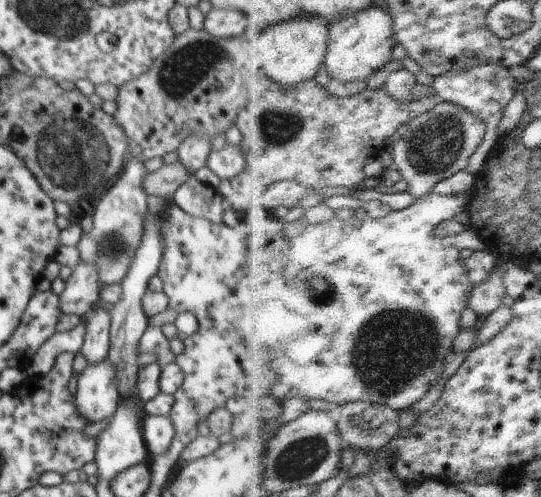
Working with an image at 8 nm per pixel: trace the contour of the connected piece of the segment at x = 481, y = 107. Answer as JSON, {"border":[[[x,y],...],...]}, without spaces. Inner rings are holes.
{"border":[[[489,64],[478,66],[472,70],[452,70],[447,75],[435,77],[433,82],[436,93],[439,95],[438,100],[441,103],[450,101],[468,108],[470,112],[475,113],[484,123],[488,125],[487,139],[484,140],[483,146],[475,154],[469,169],[479,176],[486,169],[487,163],[490,162],[491,155],[494,154],[501,137],[498,128],[506,118],[507,110],[511,107],[512,102],[520,97],[521,85],[518,80],[512,76],[509,68],[504,68],[501,64]]]}

